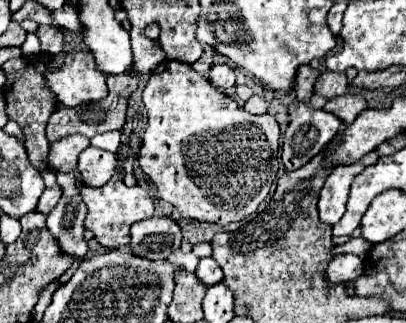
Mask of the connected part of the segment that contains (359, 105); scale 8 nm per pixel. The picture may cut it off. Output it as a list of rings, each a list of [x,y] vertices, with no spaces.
[[[344,94],[340,98],[336,96],[336,98],[328,100],[324,106],[326,112],[336,114],[344,124],[352,124],[356,120],[356,116],[366,108],[368,108],[366,100],[362,96],[354,96],[354,94]]]

